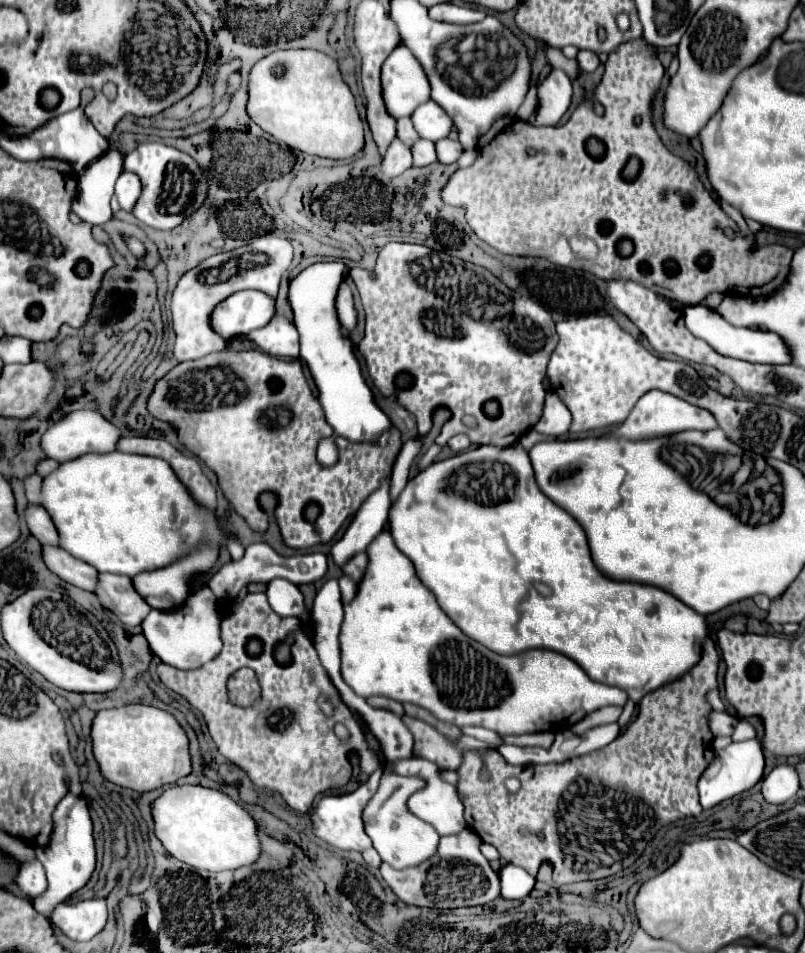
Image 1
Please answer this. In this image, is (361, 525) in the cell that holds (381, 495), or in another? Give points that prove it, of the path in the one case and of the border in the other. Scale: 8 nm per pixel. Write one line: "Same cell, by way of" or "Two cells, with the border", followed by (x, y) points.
Same cell, by way of (374, 514)

